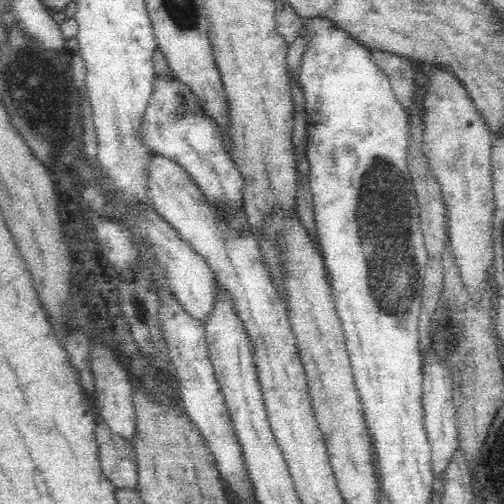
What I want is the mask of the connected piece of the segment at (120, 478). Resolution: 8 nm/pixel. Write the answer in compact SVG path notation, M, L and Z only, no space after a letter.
M100 421L92 428L92 441L96 445L96 457L102 474L118 486L135 486L135 449L118 435L110 434L108 427Z

